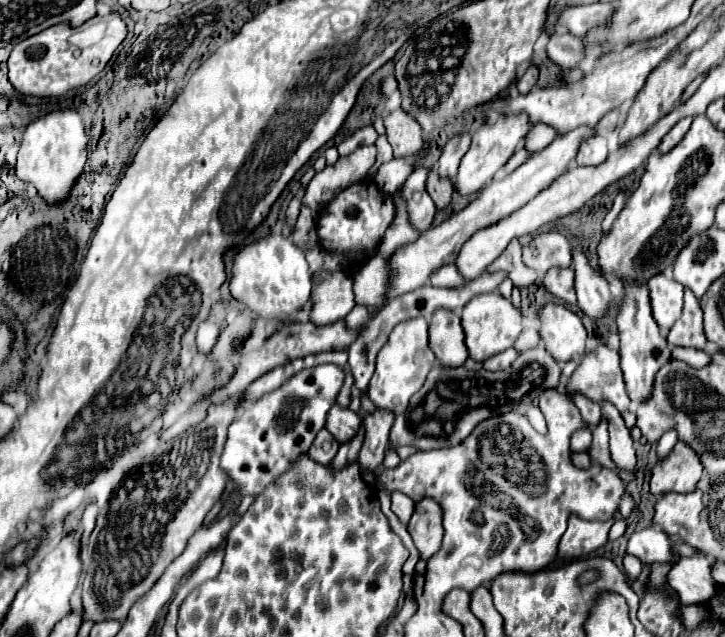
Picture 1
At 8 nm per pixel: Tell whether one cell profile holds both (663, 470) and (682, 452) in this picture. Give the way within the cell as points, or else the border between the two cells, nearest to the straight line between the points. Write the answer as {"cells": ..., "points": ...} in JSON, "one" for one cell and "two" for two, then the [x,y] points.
{"cells":"one","points":[[673,461]]}

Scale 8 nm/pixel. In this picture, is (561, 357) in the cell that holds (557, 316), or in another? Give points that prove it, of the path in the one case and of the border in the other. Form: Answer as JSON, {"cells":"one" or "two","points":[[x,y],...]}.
{"cells":"one","points":[[559,337]]}

